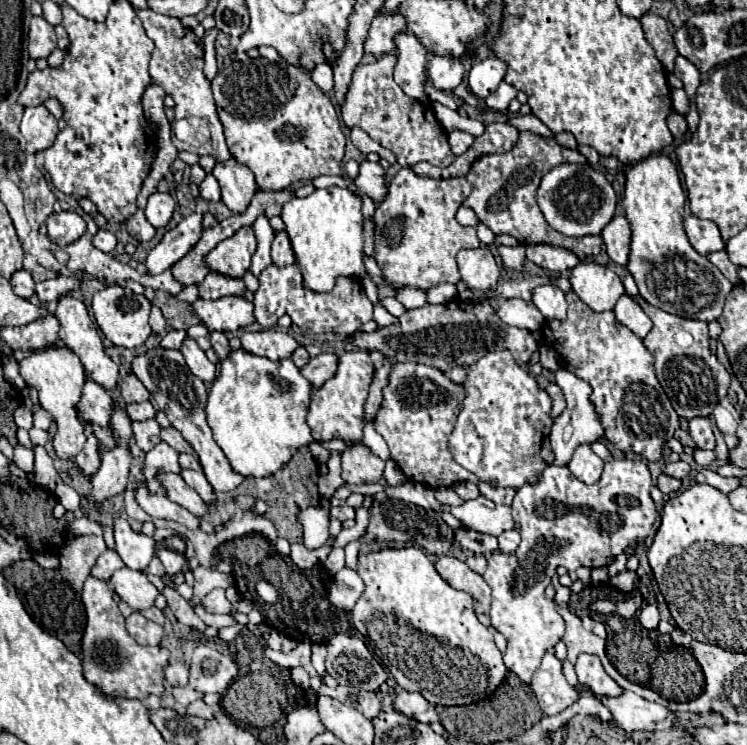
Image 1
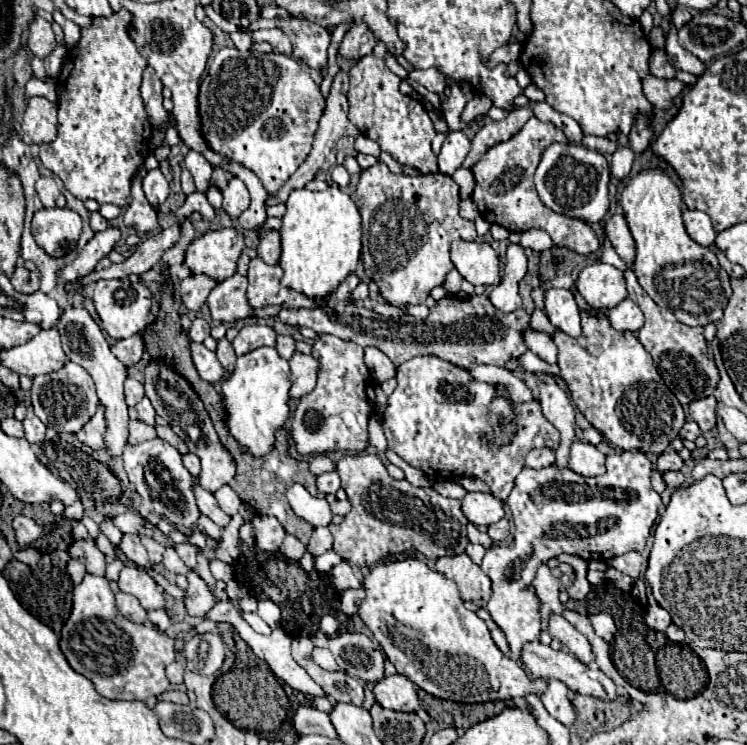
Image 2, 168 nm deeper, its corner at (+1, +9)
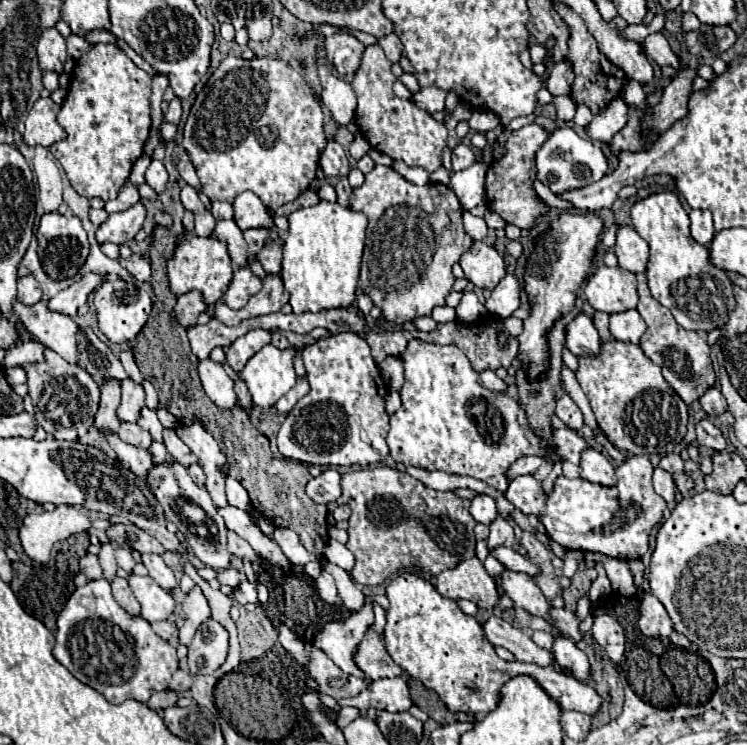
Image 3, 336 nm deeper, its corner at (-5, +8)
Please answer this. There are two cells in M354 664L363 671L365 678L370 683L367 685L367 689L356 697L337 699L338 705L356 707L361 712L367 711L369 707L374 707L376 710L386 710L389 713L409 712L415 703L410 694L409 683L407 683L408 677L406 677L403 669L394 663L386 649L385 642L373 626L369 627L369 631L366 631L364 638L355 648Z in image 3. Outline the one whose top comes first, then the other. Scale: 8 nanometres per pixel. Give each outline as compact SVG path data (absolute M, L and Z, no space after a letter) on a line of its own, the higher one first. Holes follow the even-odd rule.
M373 626L369 627L369 631L366 631L355 648L354 664L370 682L405 675L403 669L390 657L385 642Z
M406 675L378 679L370 682L367 689L356 697L340 698L337 699L337 703L341 707L356 707L361 712L367 711L369 707L386 710L389 713L409 712L415 703L407 680Z

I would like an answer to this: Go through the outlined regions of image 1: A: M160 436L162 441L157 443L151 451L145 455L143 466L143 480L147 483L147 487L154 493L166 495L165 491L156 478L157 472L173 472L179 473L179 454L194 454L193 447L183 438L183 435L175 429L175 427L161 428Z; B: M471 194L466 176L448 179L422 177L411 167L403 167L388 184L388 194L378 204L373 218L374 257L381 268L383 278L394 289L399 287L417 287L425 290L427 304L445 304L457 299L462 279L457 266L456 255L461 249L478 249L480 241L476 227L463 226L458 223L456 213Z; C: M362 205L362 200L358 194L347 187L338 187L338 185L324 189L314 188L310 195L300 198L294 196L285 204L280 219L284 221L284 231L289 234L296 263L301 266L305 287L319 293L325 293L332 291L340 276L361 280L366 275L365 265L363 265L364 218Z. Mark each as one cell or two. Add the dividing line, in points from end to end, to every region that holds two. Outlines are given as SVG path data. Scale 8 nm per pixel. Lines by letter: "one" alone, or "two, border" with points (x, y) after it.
A: two, border (162, 440), (171, 446), (180, 453)
B: two, border (458, 285), (441, 282), (425, 290)
C: one

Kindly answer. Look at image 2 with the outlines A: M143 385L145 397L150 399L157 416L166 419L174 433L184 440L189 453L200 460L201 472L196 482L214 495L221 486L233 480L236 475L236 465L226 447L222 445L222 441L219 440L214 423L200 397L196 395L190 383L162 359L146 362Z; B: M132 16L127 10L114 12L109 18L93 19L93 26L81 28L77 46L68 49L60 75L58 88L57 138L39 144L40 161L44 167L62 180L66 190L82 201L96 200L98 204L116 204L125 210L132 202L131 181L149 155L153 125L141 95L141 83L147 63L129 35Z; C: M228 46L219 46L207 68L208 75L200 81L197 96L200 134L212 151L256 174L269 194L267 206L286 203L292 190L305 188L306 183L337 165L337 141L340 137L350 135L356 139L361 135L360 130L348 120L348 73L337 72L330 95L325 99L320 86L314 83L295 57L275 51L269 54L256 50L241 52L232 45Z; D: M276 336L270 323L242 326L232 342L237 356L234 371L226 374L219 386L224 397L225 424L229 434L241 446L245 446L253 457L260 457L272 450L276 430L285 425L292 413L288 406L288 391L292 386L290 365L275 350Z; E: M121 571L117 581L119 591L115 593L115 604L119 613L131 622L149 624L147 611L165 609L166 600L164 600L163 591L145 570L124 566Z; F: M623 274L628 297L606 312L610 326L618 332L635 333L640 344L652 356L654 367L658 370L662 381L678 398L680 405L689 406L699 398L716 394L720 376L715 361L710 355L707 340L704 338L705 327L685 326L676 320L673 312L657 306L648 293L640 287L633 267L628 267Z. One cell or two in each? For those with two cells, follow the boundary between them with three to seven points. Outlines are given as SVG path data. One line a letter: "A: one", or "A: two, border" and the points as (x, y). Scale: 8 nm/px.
A: one
B: one
C: two, border (325, 99), (324, 108), (317, 123), (310, 151), (279, 190), (269, 196)
D: two, border (274, 347), (262, 345), (237, 357)
E: two, border (119, 591), (131, 593), (147, 610)
F: two, border (628, 297), (638, 306), (643, 314), (643, 323), (635, 333)

